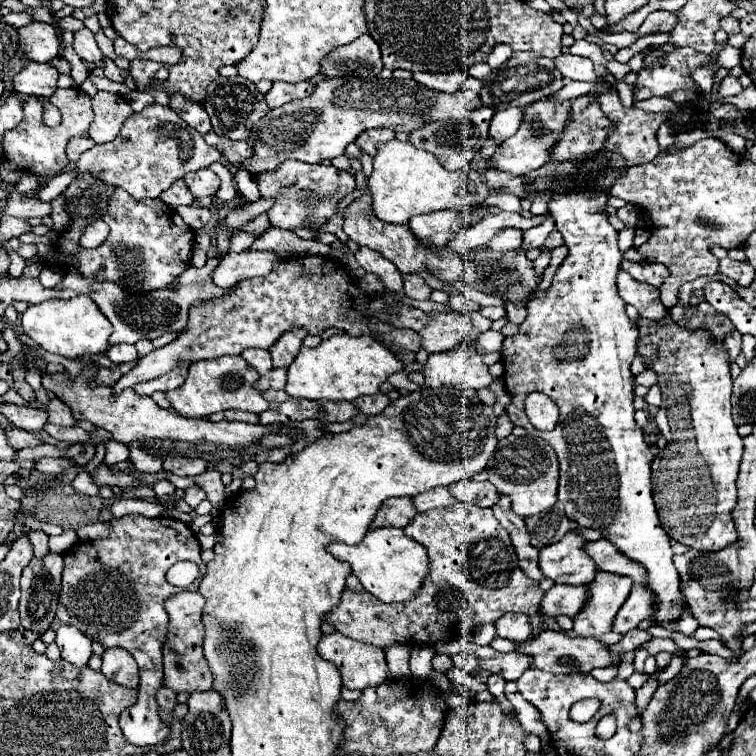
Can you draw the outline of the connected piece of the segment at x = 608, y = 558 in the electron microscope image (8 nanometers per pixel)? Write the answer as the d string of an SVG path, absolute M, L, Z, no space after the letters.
M604 538L596 540L596 542L586 542L584 550L596 562L598 570L628 576L636 584L644 584L644 568L640 568L640 564L632 564L632 560L620 556L620 552L616 552L612 542L608 542Z

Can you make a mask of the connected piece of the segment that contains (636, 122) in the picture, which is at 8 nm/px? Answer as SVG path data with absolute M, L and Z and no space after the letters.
M614 84L608 92L598 96L598 104L600 104L600 110L606 114L606 118L612 122L612 132L608 134L608 138L604 142L604 146L608 150L620 152L626 158L628 166L638 166L638 164L644 164L644 162L652 162L660 154L660 146L656 142L656 132L658 132L660 124L664 124L668 120L666 112L644 112L644 110L634 108L634 106L624 108Z

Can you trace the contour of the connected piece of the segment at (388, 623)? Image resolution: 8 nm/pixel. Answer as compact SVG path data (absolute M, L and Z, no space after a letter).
M454 502L448 508L436 508L418 514L406 528L404 534L416 542L420 542L428 552L430 572L426 574L426 580L416 590L414 598L408 602L396 602L396 604L384 604L376 600L366 590L350 590L346 588L342 592L342 598L338 606L334 606L328 614L324 614L324 622L334 626L344 636L350 636L354 640L374 644L378 648L388 648L392 644L436 644L440 640L446 640L450 636L452 628L474 628L488 622L496 622L506 612L522 612L522 614L536 614L540 608L540 600L544 592L540 590L536 580L530 580L518 566L516 550L510 542L508 532L498 524L490 508L480 508L466 502Z

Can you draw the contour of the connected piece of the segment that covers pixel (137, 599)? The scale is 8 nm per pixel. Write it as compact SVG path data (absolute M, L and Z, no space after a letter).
M128 514L120 518L120 530L110 528L110 534L98 540L78 540L62 558L62 590L50 628L58 630L62 624L72 624L90 640L98 640L104 648L124 648L134 656L140 668L140 692L138 702L122 712L120 728L126 740L136 746L160 744L170 734L170 728L158 718L154 698L156 690L162 686L162 644L168 630L164 600L180 592L180 588L166 582L166 570L178 560L198 560L200 576L187 588L198 591L206 572L206 564L200 560L198 538L188 524L176 518Z

